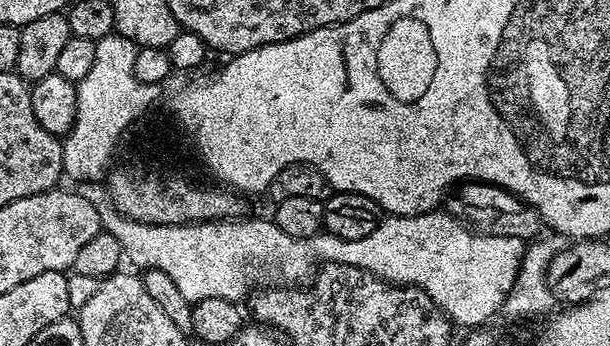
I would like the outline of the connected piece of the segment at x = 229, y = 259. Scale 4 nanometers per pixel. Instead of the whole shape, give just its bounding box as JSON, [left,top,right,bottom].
[79,183,526,330]

